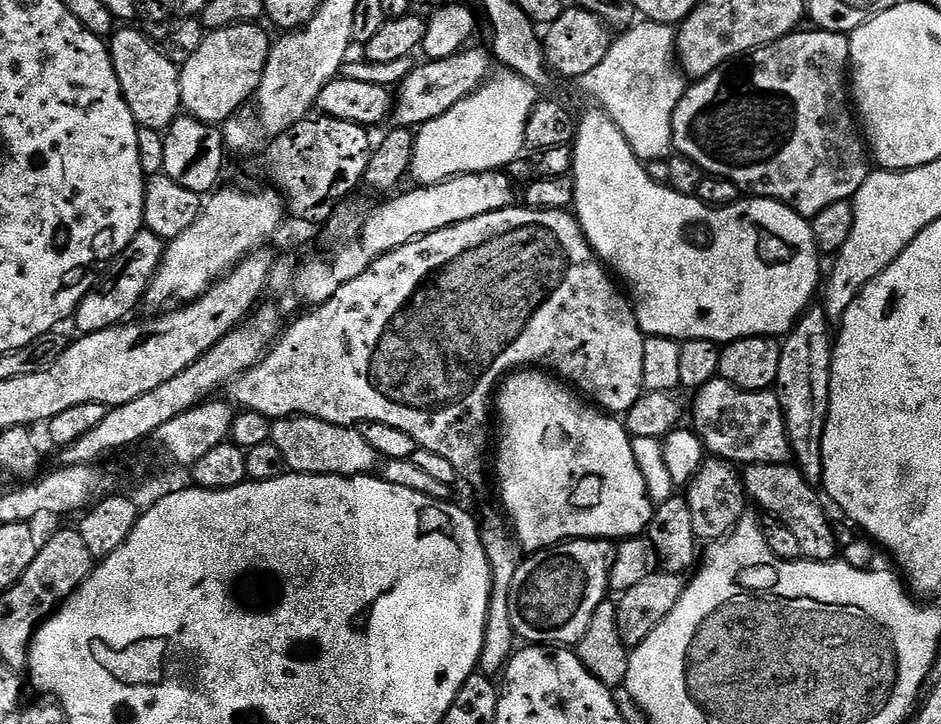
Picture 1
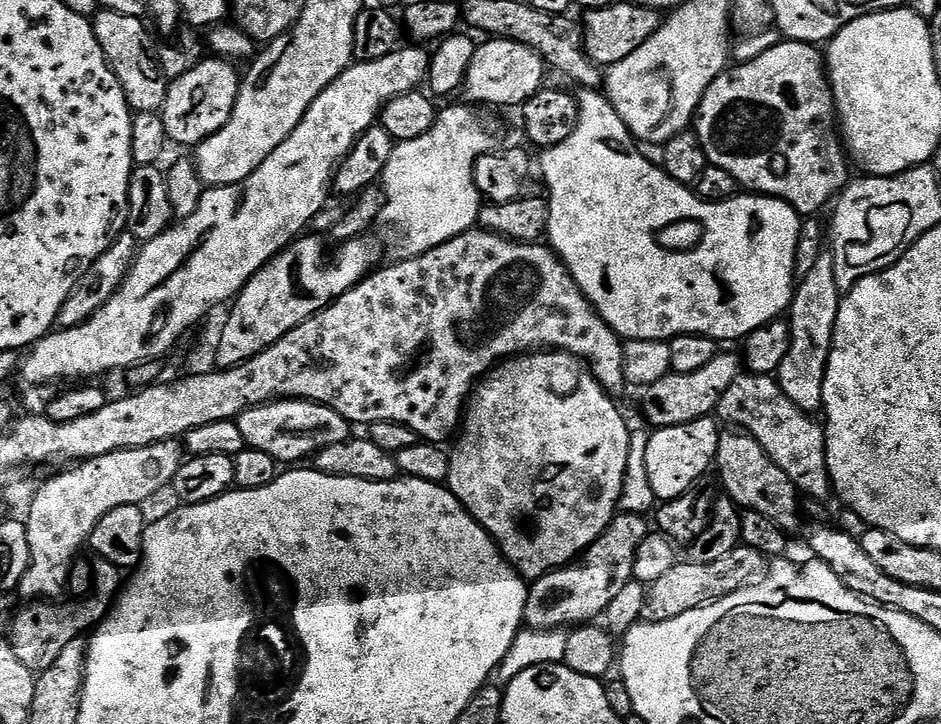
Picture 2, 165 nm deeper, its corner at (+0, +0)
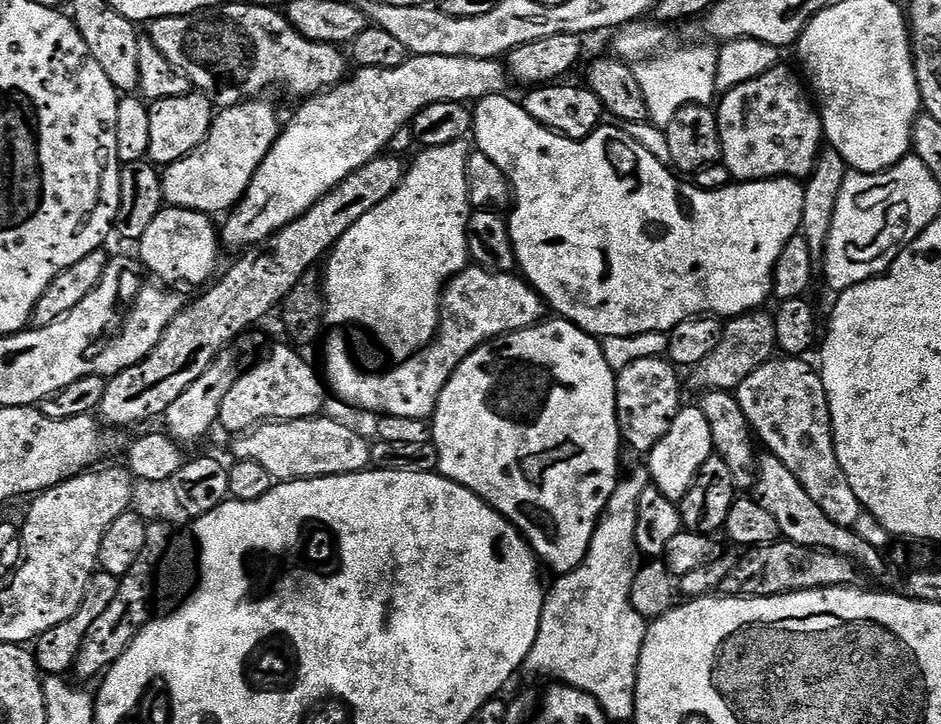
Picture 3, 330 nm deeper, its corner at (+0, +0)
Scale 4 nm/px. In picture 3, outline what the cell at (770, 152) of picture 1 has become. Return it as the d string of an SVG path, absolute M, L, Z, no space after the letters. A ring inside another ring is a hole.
M775 66L761 76L725 91L719 97L720 105L718 105L719 100L715 105L720 154L733 181L774 180L777 176L806 178L812 173L812 167L816 165L816 158L822 151L820 113L814 107L801 77L799 75L796 77L790 69L782 67Z

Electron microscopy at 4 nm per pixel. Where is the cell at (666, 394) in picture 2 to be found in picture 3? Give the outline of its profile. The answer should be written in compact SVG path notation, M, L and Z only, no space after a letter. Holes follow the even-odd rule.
M757 310L747 312L741 316L733 316L724 324L724 334L721 336L718 346L702 358L702 362L691 369L692 384L699 390L711 390L714 392L732 392L758 366L773 359L776 347L776 323L771 311Z

